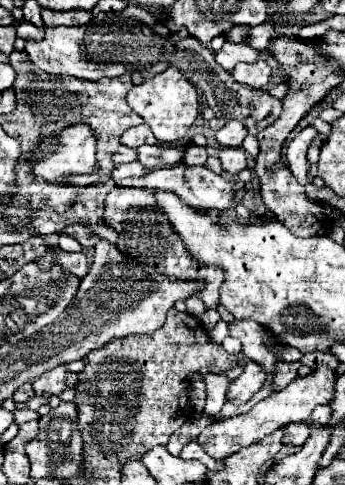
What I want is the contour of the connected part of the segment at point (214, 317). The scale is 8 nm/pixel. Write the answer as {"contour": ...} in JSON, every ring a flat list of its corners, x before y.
{"contour":[[207,310,207,312,200,315,198,319,204,329,206,329,206,331,210,331,220,320,220,315,216,310]]}

